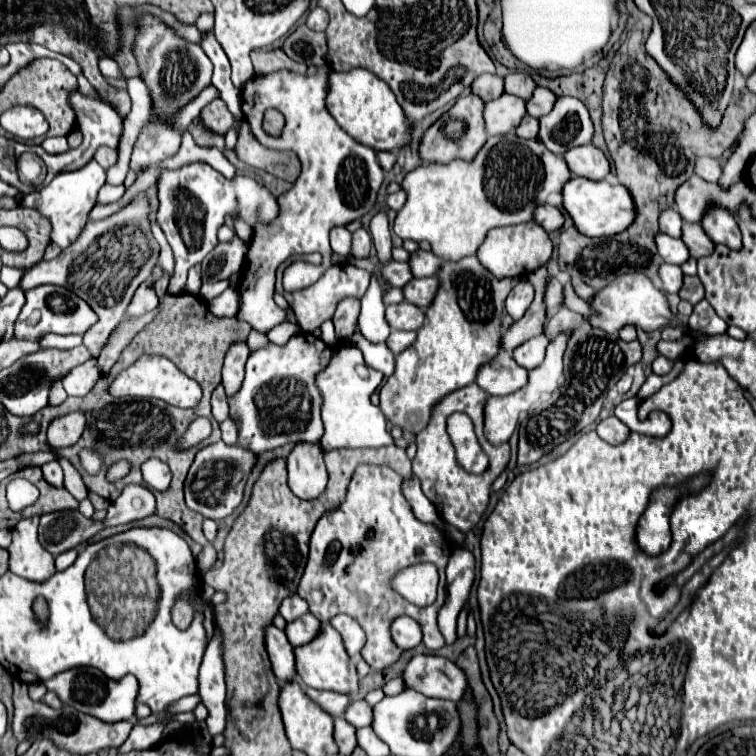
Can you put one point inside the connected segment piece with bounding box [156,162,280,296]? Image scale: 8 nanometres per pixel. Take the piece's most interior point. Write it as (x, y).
(193, 201)

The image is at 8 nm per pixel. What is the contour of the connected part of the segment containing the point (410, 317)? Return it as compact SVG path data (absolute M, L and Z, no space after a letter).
M408 302L386 306L386 322L392 330L418 330L424 322L424 312Z

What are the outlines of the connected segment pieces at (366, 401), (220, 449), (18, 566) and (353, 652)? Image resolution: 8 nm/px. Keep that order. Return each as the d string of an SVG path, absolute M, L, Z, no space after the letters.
M340 342L332 350L332 358L320 374L316 374L316 388L322 394L322 422L324 436L320 446L324 450L334 448L380 448L390 446L392 436L386 428L384 414L378 406L372 406L370 396L382 382L382 374L374 368L368 368L360 350L350 342Z
M216 442L202 448L196 454L196 460L190 466L188 478L184 482L186 506L210 520L226 518L242 502L244 484L248 480L248 474L254 462L256 462L256 456L248 450L242 450L240 446L228 446L224 442Z
M38 516L20 520L12 530L12 538L8 548L10 572L34 582L44 582L56 572L54 556L38 542Z
M344 614L334 616L334 618L330 620L330 624L340 632L342 640L344 640L346 652L348 652L352 658L360 658L360 650L362 650L362 646L364 646L364 642L366 642L364 630L360 628L360 624L358 624L354 618L344 616Z

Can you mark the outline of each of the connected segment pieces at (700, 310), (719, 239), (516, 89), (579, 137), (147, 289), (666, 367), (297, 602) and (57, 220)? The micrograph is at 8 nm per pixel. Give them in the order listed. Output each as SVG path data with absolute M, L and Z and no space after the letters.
M700 300L694 306L694 312L690 314L688 320L688 328L692 332L702 332L702 334L724 334L726 332L726 322L716 314L716 310L712 310L712 306L708 306L706 300Z
M708 206L708 210L704 212L704 220L700 224L712 242L726 244L732 250L742 246L736 218L722 206Z
M514 72L514 74L504 76L504 90L508 94L514 94L514 96L526 100L526 98L532 96L534 88L536 88L534 80L528 74L524 74L524 72Z
M560 96L554 108L540 118L538 140L554 154L562 156L572 146L590 144L592 120L586 106L572 96Z
M146 280L134 294L130 306L128 306L128 316L142 316L158 306L158 296L154 292L152 280Z
M658 356L654 362L652 362L652 372L654 374L668 374L672 370L672 360L668 360L666 356Z
M292 594L288 598L284 598L284 602L280 604L280 610L278 610L286 622L292 622L296 618L300 618L302 614L308 612L308 602L304 602L304 598L300 598L298 594Z
M96 160L88 162L84 168L76 170L76 172L62 172L58 174L48 186L44 186L42 190L34 190L22 196L18 206L24 208L36 208L40 210L46 218L50 218L52 222L52 232L50 232L50 242L58 244L62 250L68 248L78 236L80 230L84 230L86 222L88 222L88 214L90 210L98 204L98 190L102 188L102 184L106 182L106 172L102 166L98 166Z

